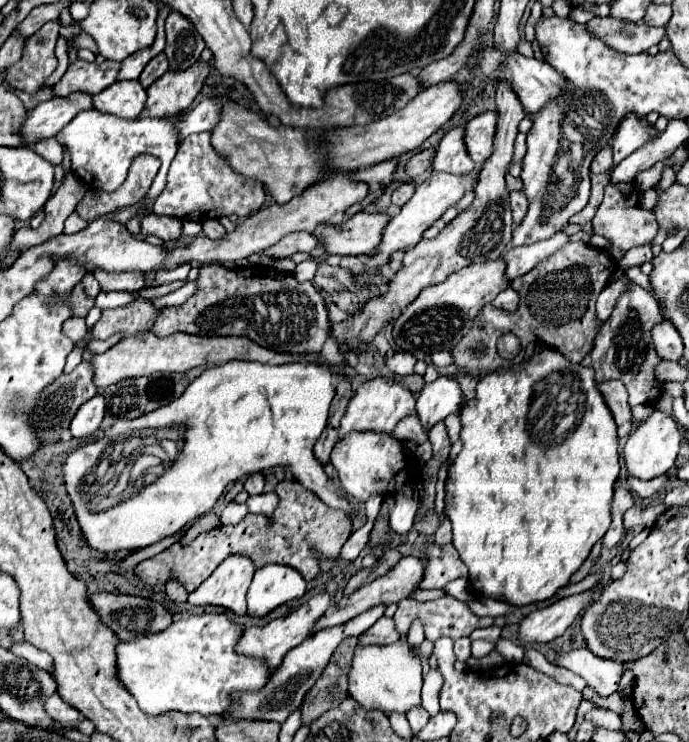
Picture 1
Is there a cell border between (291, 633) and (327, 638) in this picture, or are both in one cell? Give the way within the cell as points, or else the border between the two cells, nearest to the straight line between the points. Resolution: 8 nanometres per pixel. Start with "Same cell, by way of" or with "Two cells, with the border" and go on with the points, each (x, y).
Two cells, with the border (275, 670), (282, 664), (284, 657), (294, 647), (298, 647), (307, 638), (313, 637), (317, 630)

